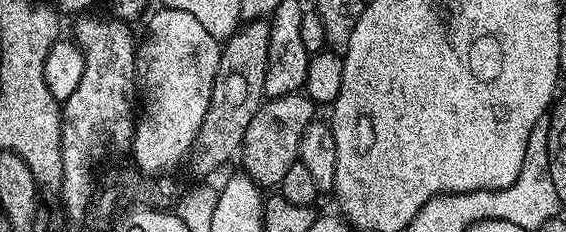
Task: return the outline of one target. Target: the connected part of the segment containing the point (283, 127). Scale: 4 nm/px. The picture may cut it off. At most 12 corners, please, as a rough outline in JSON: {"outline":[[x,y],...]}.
{"outline":[[306,92],[264,100],[242,172],[271,191],[299,160],[317,117]]}

